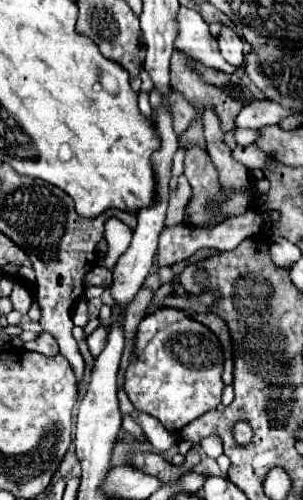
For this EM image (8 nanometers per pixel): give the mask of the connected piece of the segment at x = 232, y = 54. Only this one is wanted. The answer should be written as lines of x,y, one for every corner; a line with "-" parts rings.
222,26
222,34
218,36
218,46
228,64
234,68
242,68
244,54
242,54
242,40
234,34
232,26

